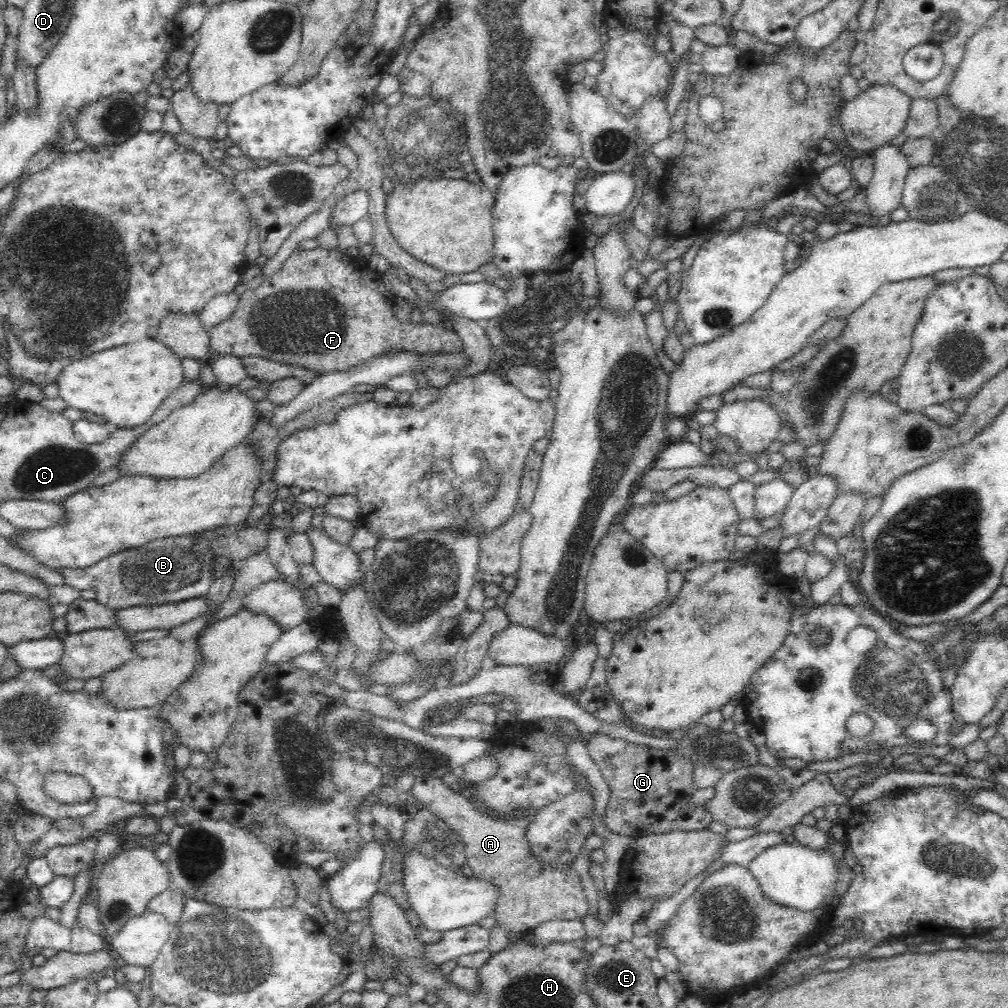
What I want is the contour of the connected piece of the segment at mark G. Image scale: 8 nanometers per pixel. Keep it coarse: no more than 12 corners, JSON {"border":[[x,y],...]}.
{"border":[[601,732],[604,821],[637,839],[712,822],[693,763]]}

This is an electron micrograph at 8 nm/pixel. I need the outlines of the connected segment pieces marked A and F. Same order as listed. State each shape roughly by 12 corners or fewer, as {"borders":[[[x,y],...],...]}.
{"borders":[[[441,777],[411,792],[500,891],[491,953],[589,908],[570,865],[528,851],[530,814],[492,815]],[[294,249],[208,331],[218,355],[337,373],[458,352],[394,316],[368,258]]]}

